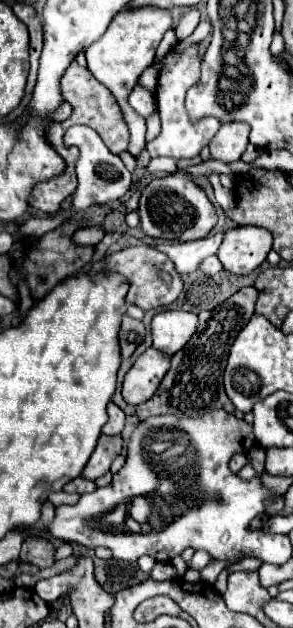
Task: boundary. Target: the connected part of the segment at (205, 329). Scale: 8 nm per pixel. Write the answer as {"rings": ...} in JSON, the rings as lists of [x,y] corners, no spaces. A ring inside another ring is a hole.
{"rings":[[[254,286],[242,288],[234,296],[230,296],[224,304],[220,304],[220,308],[202,312],[198,316],[200,324],[198,324],[196,334],[180,352],[176,352],[172,356],[172,366],[166,372],[158,392],[148,402],[142,402],[140,406],[136,406],[136,414],[140,420],[144,420],[148,416],[158,416],[158,414],[198,418],[208,410],[222,408],[230,414],[236,410],[224,392],[222,372],[226,368],[228,352],[230,352],[234,338],[238,336],[238,332],[244,328],[244,324],[248,324],[248,320],[254,314],[256,296],[258,296],[258,292]]]}

